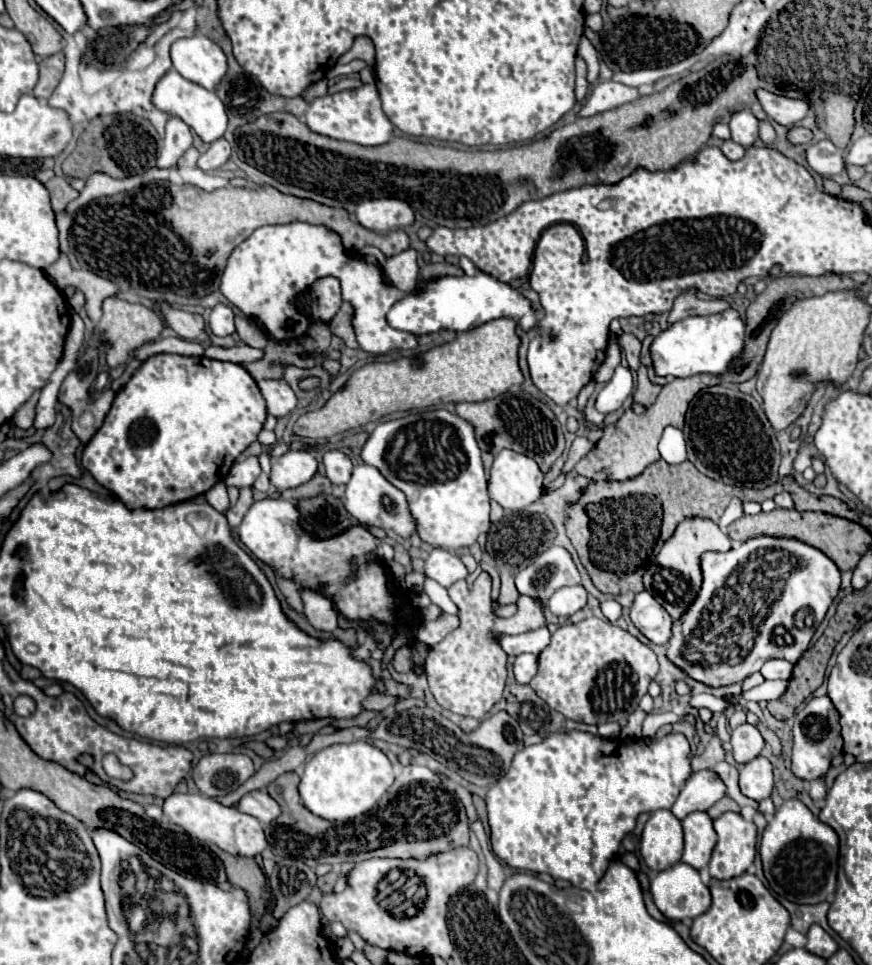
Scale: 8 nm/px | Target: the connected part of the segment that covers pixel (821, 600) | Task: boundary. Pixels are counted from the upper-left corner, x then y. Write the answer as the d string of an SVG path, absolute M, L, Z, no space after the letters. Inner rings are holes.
M759 536L759 538L751 538L743 544L733 544L733 548L729 552L711 552L711 554L703 554L703 586L699 592L699 598L695 598L695 602L689 606L687 614L675 622L673 626L673 642L677 642L679 646L669 646L669 660L675 662L677 666L681 666L691 678L709 684L709 686L727 686L727 684L735 684L735 682L743 682L745 678L749 678L751 674L759 672L763 662L771 660L771 658L785 658L791 664L795 664L801 654L807 650L817 626L821 624L821 620L825 618L831 602L837 598L841 588L841 574L839 568L835 566L835 562L831 562L831 558L827 558L821 550L815 550L813 546L807 546L805 542L793 540L793 538L771 538L771 536ZM761 548L767 548L767 560L765 556L761 556ZM749 558L761 558L757 560L759 566L753 568L753 590L755 590L755 614L743 614L745 620L741 618L741 622L737 626L741 626L739 630L733 630L733 634L737 638L733 638L735 642L745 642L745 646L737 646L737 648L727 648L725 646L725 616L723 614L715 614L707 612L707 606L711 608L713 598L717 596L717 592L721 588L727 586L729 576L745 566L749 562ZM813 616L813 622L807 626L805 618ZM783 626L785 634L775 634L775 628Z

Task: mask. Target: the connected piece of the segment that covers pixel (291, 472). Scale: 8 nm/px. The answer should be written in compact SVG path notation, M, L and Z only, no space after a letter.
M289 450L281 458L273 460L271 484L277 490L287 490L309 482L317 472L317 460L307 450Z

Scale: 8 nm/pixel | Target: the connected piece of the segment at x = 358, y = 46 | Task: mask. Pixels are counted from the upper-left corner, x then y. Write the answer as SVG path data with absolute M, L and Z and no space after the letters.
M359 36L355 38L351 50L347 50L341 58L339 58L339 64L347 64L351 60L365 60L369 66L373 66L373 60L375 60L375 46L373 42L367 38L367 36Z

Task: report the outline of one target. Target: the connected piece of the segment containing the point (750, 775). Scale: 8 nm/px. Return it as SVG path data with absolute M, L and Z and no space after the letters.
M757 756L741 768L741 792L751 800L763 800L773 790L773 768L765 756Z

